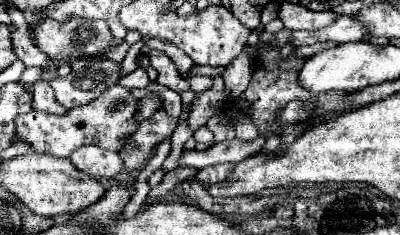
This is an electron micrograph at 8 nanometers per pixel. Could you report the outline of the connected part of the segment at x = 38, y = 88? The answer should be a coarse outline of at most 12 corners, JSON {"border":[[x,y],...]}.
{"border":[[46,80],[22,84],[32,96],[32,108],[48,114],[68,110],[56,104]]}

